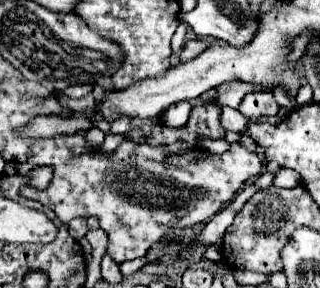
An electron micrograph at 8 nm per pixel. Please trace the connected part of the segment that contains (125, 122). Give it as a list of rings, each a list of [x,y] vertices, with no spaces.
[[[119,115],[113,123],[109,123],[111,133],[127,133],[131,129],[131,117],[129,115]]]

